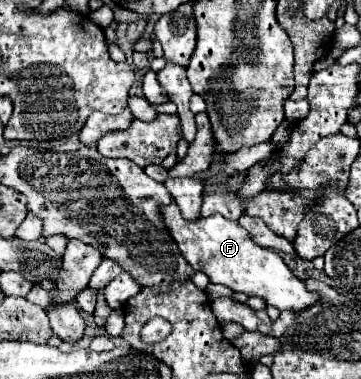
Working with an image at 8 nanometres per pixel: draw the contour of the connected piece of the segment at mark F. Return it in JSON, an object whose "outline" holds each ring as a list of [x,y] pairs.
{"outline":[[[176,202],[162,206],[160,214],[186,262],[194,270],[202,270],[210,278],[210,282],[224,284],[234,292],[244,292],[248,296],[260,296],[266,300],[266,304],[276,306],[278,310],[304,310],[318,300],[318,294],[306,290],[304,282],[292,274],[292,270],[286,266],[278,252],[258,246],[238,222],[226,220],[220,214],[184,220]]]}

